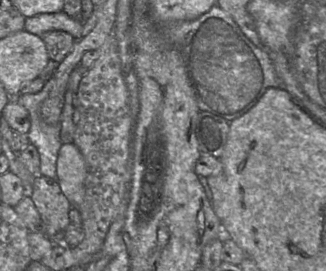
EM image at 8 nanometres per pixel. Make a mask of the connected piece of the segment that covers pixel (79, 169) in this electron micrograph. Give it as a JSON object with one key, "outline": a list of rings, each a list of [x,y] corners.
{"outline":[[[62,144],[57,158],[57,178],[60,188],[71,206],[78,210],[84,199],[86,163],[79,148],[74,144]]]}

